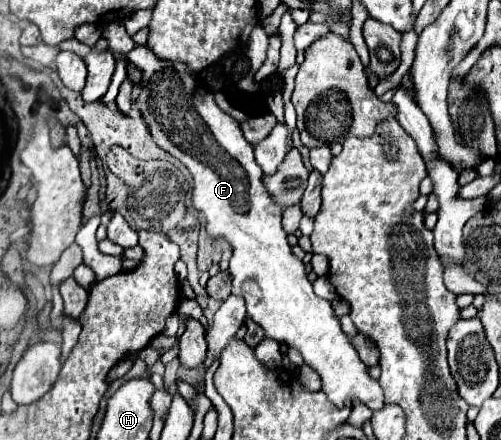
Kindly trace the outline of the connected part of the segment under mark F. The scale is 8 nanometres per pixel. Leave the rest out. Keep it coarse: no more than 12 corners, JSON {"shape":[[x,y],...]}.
{"shape":[[137,46],[149,132],[195,180],[233,294],[331,402],[383,408],[291,254],[239,122]]}

